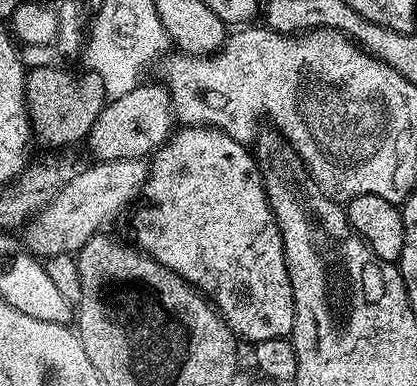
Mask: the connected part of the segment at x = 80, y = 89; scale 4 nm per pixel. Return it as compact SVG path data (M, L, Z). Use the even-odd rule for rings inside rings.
M65 66L53 68L30 68L25 74L25 94L29 106L29 122L33 125L34 137L42 140L49 148L65 148L68 144L77 144L86 139L95 126L95 118L106 106L105 91L103 90L103 78L95 74L92 70L84 70L76 76L73 72L68 72Z

